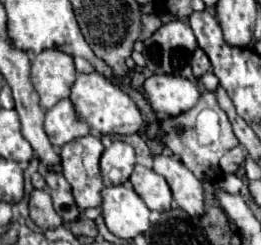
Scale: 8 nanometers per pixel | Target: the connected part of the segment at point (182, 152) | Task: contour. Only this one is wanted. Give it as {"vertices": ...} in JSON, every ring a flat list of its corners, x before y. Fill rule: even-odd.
{"vertices":[[209,90,201,92,199,102,197,102,191,110,181,112,179,116,167,116,167,118,149,122,149,126,147,126,147,130,145,130,145,136,147,136,149,140,157,140,157,142,165,144,175,156,181,158,181,162,183,162,199,180,205,180,205,176,207,176,207,178,213,180,213,182,217,182,217,180,223,176,223,172,221,172,221,168,219,168,219,158,221,158,227,150,231,150,233,146,239,144,237,138,235,138,235,134,233,134,233,130,231,130,231,124,229,124,229,120,227,120,227,114,219,108,219,104,217,104,217,100,215,100,215,92,209,92],[205,108,211,108,211,110,215,110,215,112,219,114,219,136,217,136,217,140,213,140,213,142,209,142,209,144,201,144,201,142,199,142,197,128,195,128,197,116,199,116,199,112,205,110]]}

